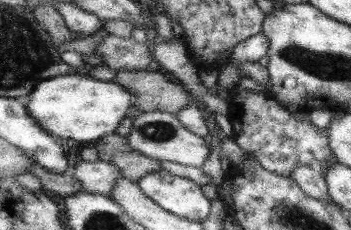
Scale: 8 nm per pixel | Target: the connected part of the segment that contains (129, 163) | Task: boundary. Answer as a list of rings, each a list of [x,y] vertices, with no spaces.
[[[115,132],[99,137],[91,146],[97,150],[97,159],[115,164],[119,168],[119,175],[132,182],[141,179],[145,173],[161,170],[157,160],[149,159],[139,151],[131,151],[125,137]]]

